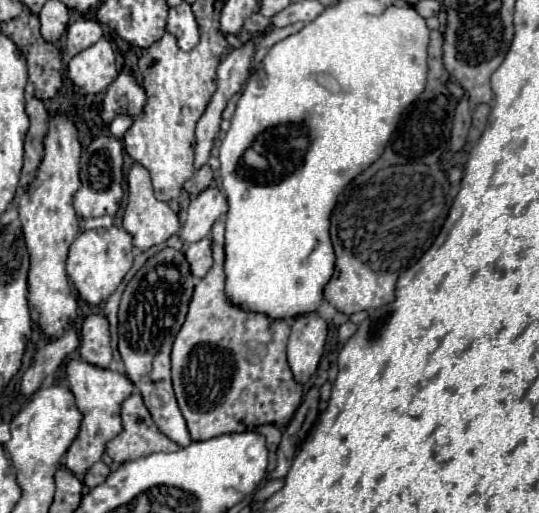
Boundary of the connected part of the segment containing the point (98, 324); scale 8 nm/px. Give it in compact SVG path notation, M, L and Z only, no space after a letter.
M102 313L88 315L80 327L80 357L98 367L110 367L110 325Z

